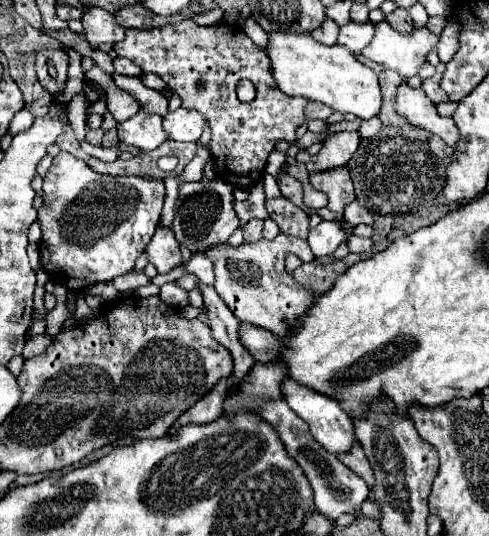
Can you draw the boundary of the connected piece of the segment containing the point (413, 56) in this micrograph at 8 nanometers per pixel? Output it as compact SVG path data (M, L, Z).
M387 22L375 26L373 42L369 42L361 54L385 68L399 72L403 78L411 78L419 72L429 50L437 46L439 38L427 28L415 30L411 36L399 36Z

